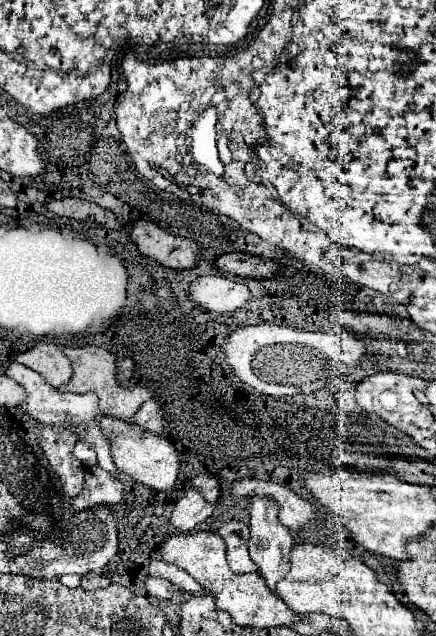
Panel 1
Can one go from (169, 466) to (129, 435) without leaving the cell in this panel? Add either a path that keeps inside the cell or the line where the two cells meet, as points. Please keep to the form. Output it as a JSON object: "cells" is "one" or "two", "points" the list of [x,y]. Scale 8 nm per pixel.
{"cells":"one","points":[[160,471]]}

